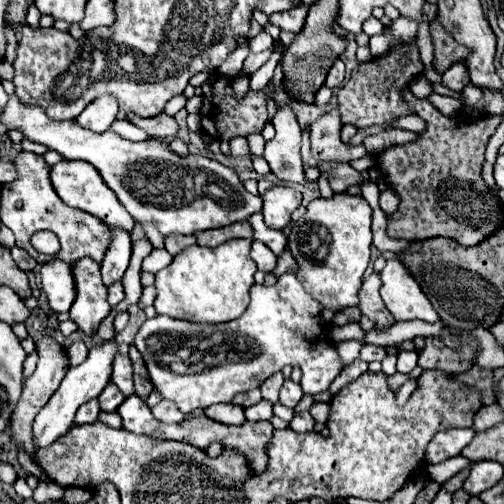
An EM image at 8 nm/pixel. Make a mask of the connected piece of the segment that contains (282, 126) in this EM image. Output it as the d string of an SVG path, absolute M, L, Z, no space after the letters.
M282 106L276 110L272 122L278 122L278 130L264 146L264 158L270 164L270 170L284 182L306 184L308 180L300 160L300 126L294 112L288 106Z

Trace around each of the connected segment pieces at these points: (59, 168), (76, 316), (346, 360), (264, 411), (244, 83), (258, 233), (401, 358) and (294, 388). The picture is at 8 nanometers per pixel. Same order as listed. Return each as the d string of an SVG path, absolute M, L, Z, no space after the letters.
M62 160L62 162L52 166L50 180L52 180L56 194L62 198L64 204L78 208L78 210L84 210L84 212L90 212L90 214L98 216L102 222L106 222L108 226L124 228L128 232L134 228L132 216L128 216L128 212L124 212L124 206L116 200L114 192L104 184L104 180L100 180L100 174L96 172L96 168L84 164L82 160L74 160L74 162Z
M80 258L72 264L72 276L76 286L76 300L70 308L70 320L78 324L86 334L94 334L98 324L108 316L108 290L100 276L100 264L92 258Z
M352 340L352 342L336 344L336 352L338 352L338 358L342 360L342 366L352 364L352 362L358 358L360 348L362 348L362 342L360 342L360 340Z
M260 400L258 404L248 406L244 410L244 414L248 420L270 420L272 418L272 406L274 404L270 400Z
M240 73L236 76L232 83L232 87L236 93L236 95L239 95L237 98L241 99L248 91L249 89L249 76Z
M256 212L252 214L250 218L250 224L254 228L254 240L260 240L264 242L276 256L280 256L286 248L286 236L282 230L274 230L274 228L268 228L262 220L262 212Z
M400 352L398 354L398 370L404 374L412 372L416 368L416 358L418 358L416 352Z
M290 378L284 380L284 384L280 388L280 404L288 406L288 408L294 408L302 400L302 396L304 396L304 392L302 392L300 384L292 382Z

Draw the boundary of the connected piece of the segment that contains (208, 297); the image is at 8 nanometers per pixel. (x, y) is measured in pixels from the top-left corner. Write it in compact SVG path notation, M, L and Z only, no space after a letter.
M228 240L216 248L190 246L178 256L174 256L174 262L156 274L156 292L158 292L154 300L156 312L196 324L222 324L244 314L244 310L250 304L250 288L254 284L254 274L256 274L256 264L248 254L250 244L252 240Z

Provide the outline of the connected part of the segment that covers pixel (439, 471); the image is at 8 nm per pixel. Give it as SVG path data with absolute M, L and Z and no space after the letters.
M454 456L454 458L448 458L440 464L432 464L428 466L428 474L432 480L444 484L446 480L450 480L452 476L456 476L460 470L464 470L466 466L470 466L470 460L464 458L464 456Z

